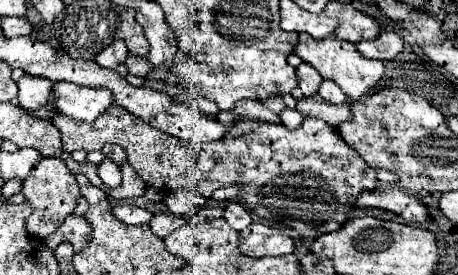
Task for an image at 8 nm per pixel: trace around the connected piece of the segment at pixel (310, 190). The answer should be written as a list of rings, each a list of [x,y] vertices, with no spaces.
[[[110,105],[108,111],[92,123],[62,113],[56,113],[52,123],[60,131],[60,141],[66,153],[76,149],[94,151],[102,149],[106,143],[120,145],[128,153],[128,163],[136,169],[142,181],[162,193],[168,193],[170,189],[194,189],[210,198],[220,187],[240,185],[240,195],[234,201],[242,203],[268,225],[290,227],[304,239],[316,239],[324,233],[338,231],[348,219],[348,211],[340,211],[338,205],[354,209],[356,197],[362,191],[378,189],[376,171],[340,141],[340,135],[336,135],[332,125],[316,117],[304,117],[294,131],[280,123],[238,117],[222,141],[188,145],[186,139],[156,131],[118,105]]]

